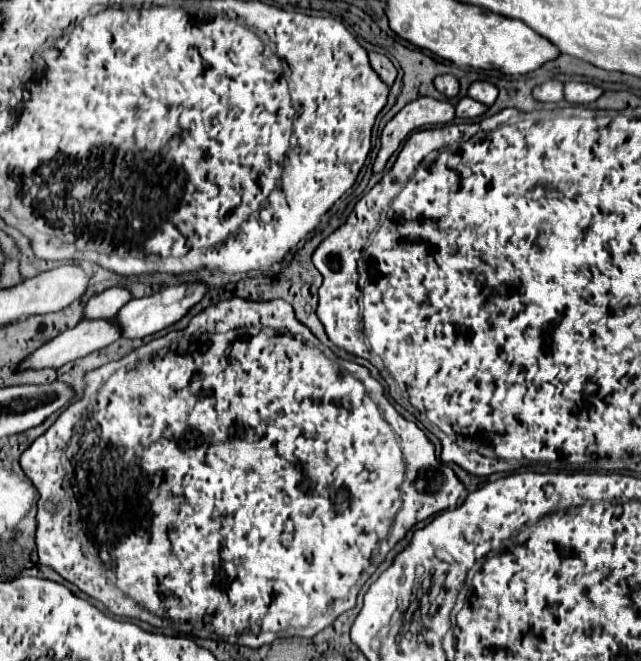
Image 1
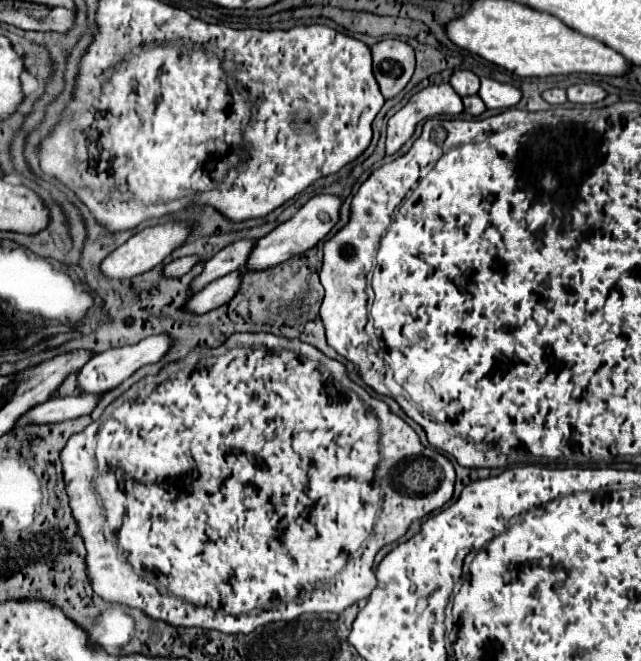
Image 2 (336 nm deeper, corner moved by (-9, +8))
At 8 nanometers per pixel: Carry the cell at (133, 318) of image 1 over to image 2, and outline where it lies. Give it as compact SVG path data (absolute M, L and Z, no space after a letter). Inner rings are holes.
M316 196L316 198L308 200L288 222L278 224L268 236L260 238L254 244L254 248L248 254L248 260L240 272L244 274L244 272L248 272L248 268L252 268L256 272L260 272L260 268L272 268L272 266L296 256L296 254L306 252L308 248L316 246L330 232L330 228L338 222L340 206L342 206L342 200L336 196Z

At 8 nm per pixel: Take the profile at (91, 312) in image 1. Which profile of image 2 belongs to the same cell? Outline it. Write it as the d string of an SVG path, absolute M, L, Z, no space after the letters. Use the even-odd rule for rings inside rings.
M186 256L186 258L178 258L178 260L172 260L164 266L164 276L168 278L180 278L184 276L194 264L198 262L196 256Z

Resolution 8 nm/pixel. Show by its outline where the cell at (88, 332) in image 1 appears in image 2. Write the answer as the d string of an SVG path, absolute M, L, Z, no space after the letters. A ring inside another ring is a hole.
M238 240L230 246L226 246L224 250L220 250L218 254L214 254L214 258L210 258L204 264L204 270L200 276L196 276L190 284L190 294L200 292L204 286L208 286L212 280L230 274L234 270L240 270L244 266L244 260L248 258L250 250L252 250L254 242L252 240Z

